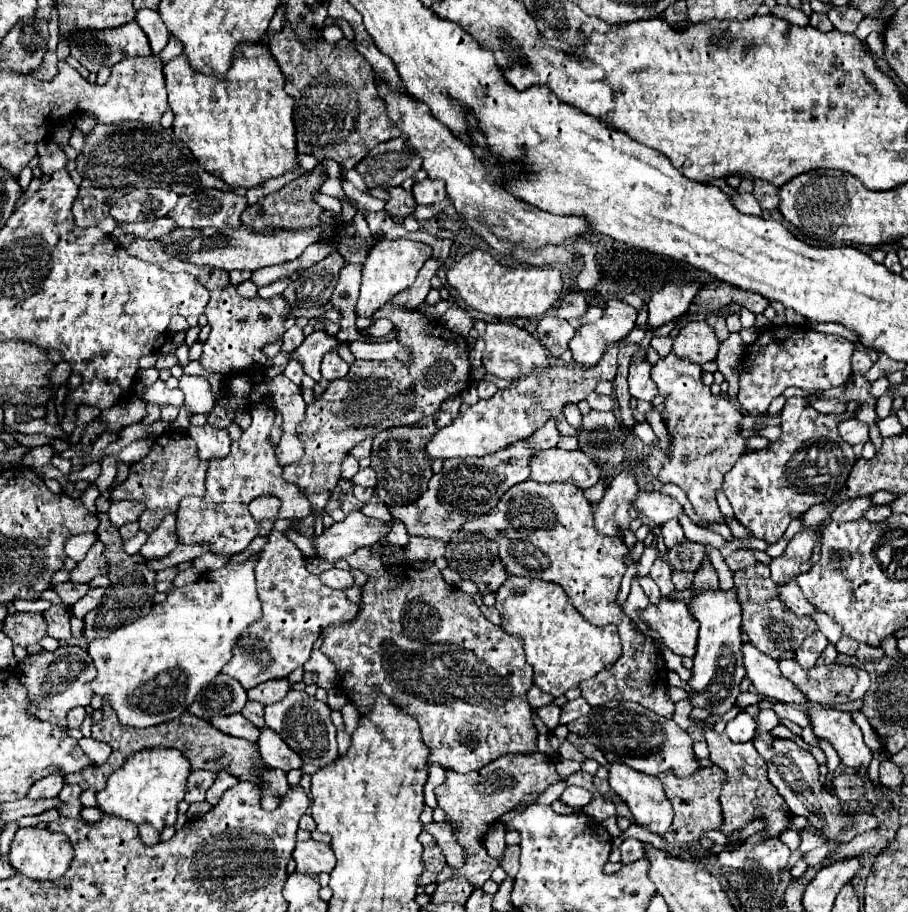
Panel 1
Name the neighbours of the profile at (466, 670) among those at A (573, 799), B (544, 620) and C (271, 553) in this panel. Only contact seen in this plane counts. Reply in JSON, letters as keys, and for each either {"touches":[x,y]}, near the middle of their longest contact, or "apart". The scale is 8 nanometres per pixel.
{"A":"apart","B":{"touches":[523,650]},"C":{"touches":[342,623]}}

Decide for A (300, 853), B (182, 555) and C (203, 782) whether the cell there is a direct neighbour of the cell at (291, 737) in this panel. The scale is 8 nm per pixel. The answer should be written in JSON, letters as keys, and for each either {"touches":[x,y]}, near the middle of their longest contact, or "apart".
{"A":"apart","B":"apart","C":"apart"}

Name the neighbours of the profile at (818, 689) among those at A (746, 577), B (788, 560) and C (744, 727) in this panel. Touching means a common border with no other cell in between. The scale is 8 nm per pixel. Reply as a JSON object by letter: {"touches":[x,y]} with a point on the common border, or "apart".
{"A":{"touches":[785,659]},"B":"apart","C":"apart"}

